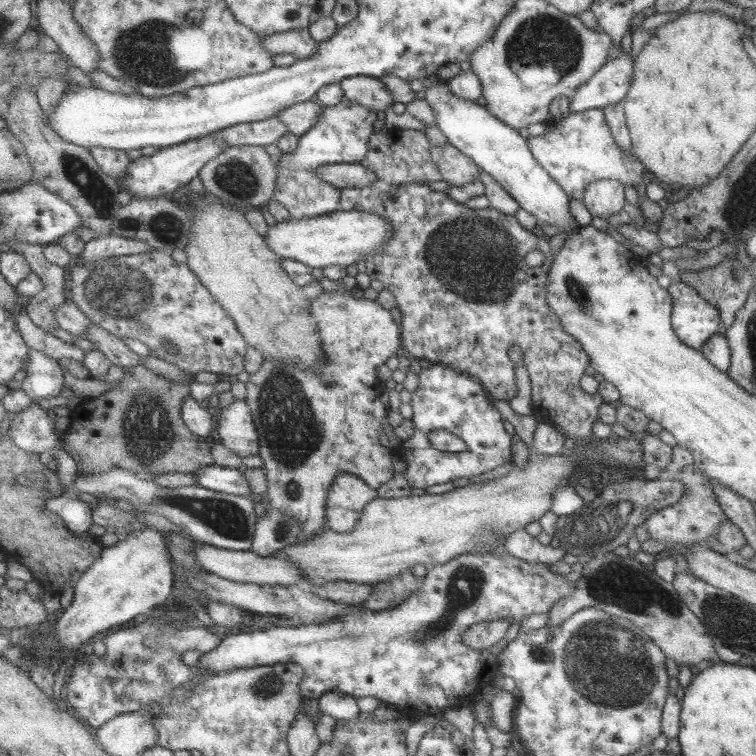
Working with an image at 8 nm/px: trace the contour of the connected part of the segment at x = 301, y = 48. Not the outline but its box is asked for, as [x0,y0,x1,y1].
[262,28,320,60]

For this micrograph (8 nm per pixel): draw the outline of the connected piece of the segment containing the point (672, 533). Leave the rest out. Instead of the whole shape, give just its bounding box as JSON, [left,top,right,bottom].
[642,464,726,545]

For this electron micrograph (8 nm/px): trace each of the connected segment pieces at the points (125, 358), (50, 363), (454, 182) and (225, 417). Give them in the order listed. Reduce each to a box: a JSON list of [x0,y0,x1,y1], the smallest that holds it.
[[87,324,144,368],[21,349,65,403],[431,143,479,186],[218,399,262,457]]

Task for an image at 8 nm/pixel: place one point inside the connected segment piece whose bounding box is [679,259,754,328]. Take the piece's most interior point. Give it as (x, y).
(725, 286)

